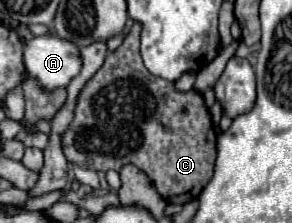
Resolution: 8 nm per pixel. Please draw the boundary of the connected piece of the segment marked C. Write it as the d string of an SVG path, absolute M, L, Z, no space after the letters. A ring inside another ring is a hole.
M135 22L131 26L129 36L125 36L123 44L105 58L103 66L81 90L75 108L75 118L67 134L63 136L63 152L69 162L97 172L119 172L125 164L133 164L149 176L149 180L155 184L157 192L165 202L183 206L185 202L197 198L203 186L213 176L217 134L213 130L213 122L203 104L201 94L197 94L195 90L181 94L173 88L173 82L153 76L143 66L143 60L139 56L139 34L141 24Z

